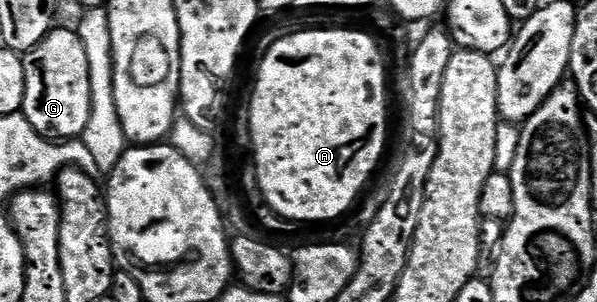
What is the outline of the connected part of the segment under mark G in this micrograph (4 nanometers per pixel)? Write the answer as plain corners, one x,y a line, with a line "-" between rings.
52,28
37,47
22,54
25,67
25,99
21,110
24,117
43,138
53,142
82,138
91,118
91,88
89,87
89,59
85,56
85,43
81,43
78,33

